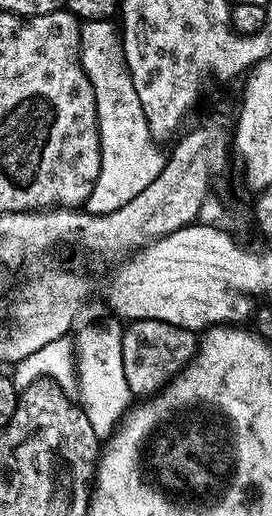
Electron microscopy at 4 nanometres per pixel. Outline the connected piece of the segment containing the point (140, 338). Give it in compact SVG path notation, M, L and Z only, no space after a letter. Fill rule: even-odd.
M133 321L123 330L122 364L133 398L151 399L175 381L198 352L198 337L193 330L174 327L161 321Z

